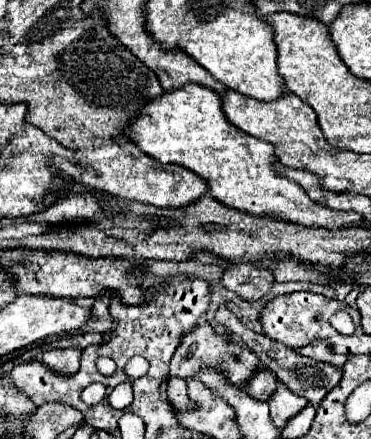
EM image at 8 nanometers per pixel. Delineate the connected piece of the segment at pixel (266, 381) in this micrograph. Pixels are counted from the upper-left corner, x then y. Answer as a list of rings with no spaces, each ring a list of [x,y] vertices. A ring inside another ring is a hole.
[[[261,369],[259,373],[257,373],[257,377],[255,379],[251,379],[251,395],[255,397],[255,399],[261,399],[261,401],[265,401],[265,399],[269,399],[269,395],[275,391],[275,387],[277,387],[277,377],[273,375],[273,373],[269,373],[267,369]]]

